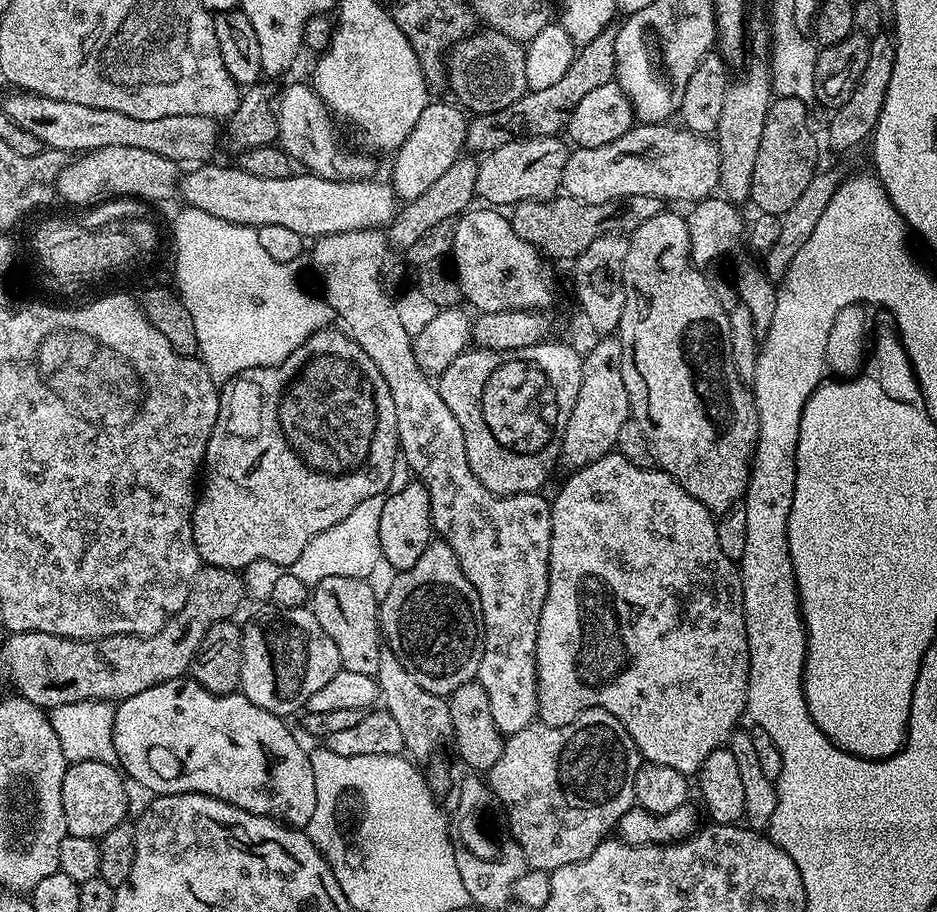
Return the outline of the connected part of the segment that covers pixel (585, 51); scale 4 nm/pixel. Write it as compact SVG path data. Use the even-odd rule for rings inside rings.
M609 26L577 51L574 62L570 62L570 70L566 70L566 74L562 74L562 78L558 78L554 86L531 89L518 102L497 112L473 115L468 121L467 151L472 154L487 154L498 150L498 146L506 146L515 140L563 133L578 102L582 102L582 98L586 98L586 94L592 93L598 86L613 83L616 74L615 41L616 28Z

